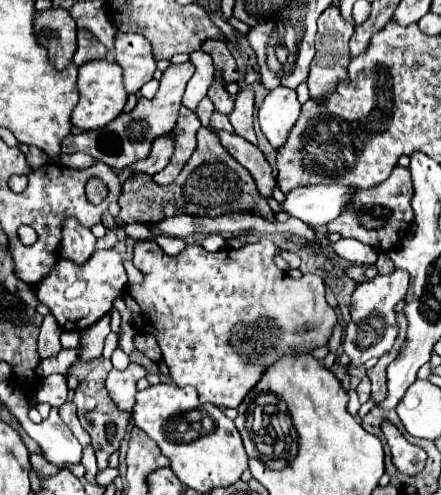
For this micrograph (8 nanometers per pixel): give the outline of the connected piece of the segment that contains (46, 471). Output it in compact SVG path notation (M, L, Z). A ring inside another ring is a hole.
M33 453L31 455L31 465L33 465L33 469L35 469L35 473L39 475L39 477L49 477L49 475L57 475L57 471L59 471L59 467L53 467L49 461L45 461L39 453Z

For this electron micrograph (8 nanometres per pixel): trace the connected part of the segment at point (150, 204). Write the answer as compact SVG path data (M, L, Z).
M201 127L197 133L197 149L191 159L185 163L181 175L173 185L149 185L149 177L145 173L133 173L123 183L121 193L121 213L119 219L123 223L147 223L153 225L165 217L177 213L205 213L205 215L221 215L225 211L251 207L261 217L275 221L273 211L267 207L267 199L257 191L253 177L245 167L241 167L233 157L223 149L217 135L211 129Z

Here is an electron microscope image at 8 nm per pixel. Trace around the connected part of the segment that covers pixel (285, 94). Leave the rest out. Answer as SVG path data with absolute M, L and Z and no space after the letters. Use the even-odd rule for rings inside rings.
M275 87L273 91L269 91L263 105L259 107L259 125L273 149L285 143L293 123L299 117L299 111L301 103L295 89Z

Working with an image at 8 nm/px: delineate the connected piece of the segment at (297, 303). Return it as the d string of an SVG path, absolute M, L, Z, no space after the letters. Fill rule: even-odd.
M261 239L259 243L255 245L245 245L241 249L221 249L217 253L209 253L205 251L201 245L187 245L179 255L171 257L167 253L163 253L163 249L155 243L155 241L139 241L135 245L135 255L133 255L133 265L141 271L145 271L145 281L141 285L127 285L127 291L125 291L125 303L129 301L129 295L135 303L135 313L133 313L133 319L135 319L135 327L137 331L145 331L145 333L151 333L159 347L161 347L161 353L163 353L163 361L165 365L169 367L169 377L173 383L177 383L179 387L185 387L185 385L193 385L199 393L199 401L201 403L213 403L215 407L221 407L221 409L227 409L227 407L239 407L239 403L243 401L243 397L253 389L253 385L259 381L259 377L263 375L263 371L273 365L279 357L283 357L285 353L311 353L315 347L321 347L329 341L331 337L331 331L333 331L333 325L337 323L337 315L335 315L335 309L329 307L329 303L325 301L325 283L319 275L303 275L301 279L291 279L285 271L281 271L277 265L275 265L275 253L277 253L277 247L269 241L269 239ZM249 333L257 333L257 337L251 337L251 347L245 347L243 343L249 339Z

